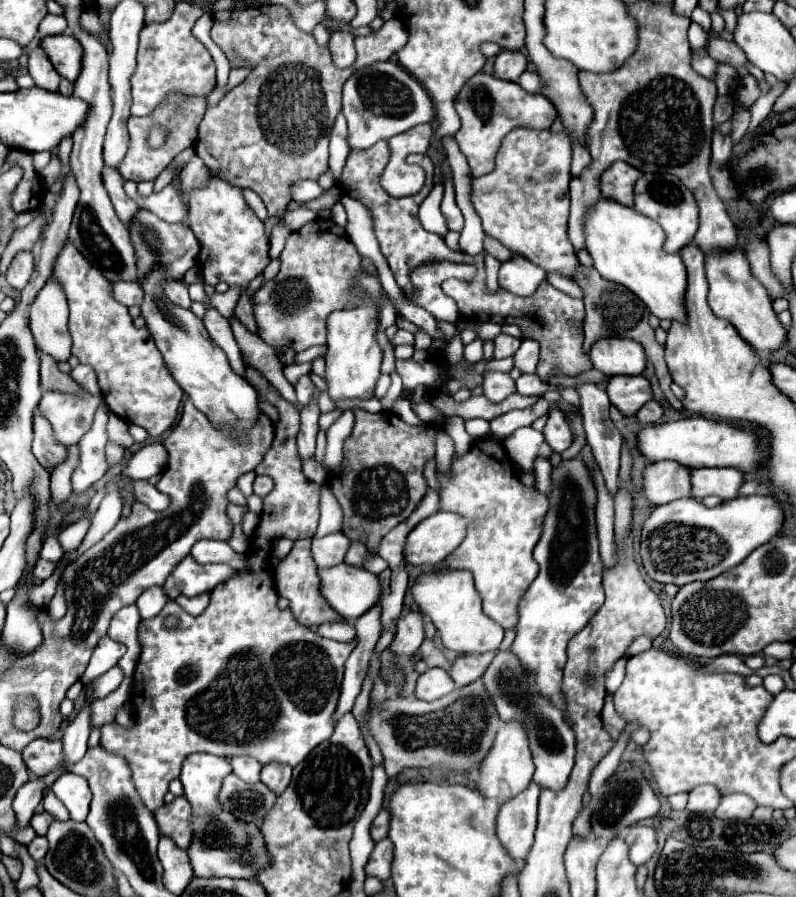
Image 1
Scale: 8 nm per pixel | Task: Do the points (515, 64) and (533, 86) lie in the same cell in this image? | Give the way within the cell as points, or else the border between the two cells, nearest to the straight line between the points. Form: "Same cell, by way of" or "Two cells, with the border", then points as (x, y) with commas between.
Two cells, with the border (518, 82), (518, 78), (529, 68)

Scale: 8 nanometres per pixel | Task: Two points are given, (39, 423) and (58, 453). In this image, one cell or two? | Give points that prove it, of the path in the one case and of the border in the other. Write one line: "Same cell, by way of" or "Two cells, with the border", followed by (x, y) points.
Same cell, by way of (53, 449)

